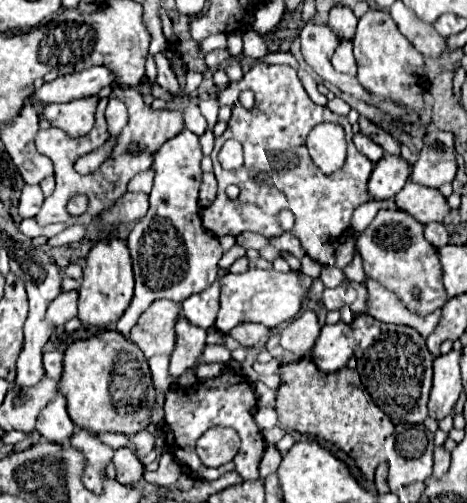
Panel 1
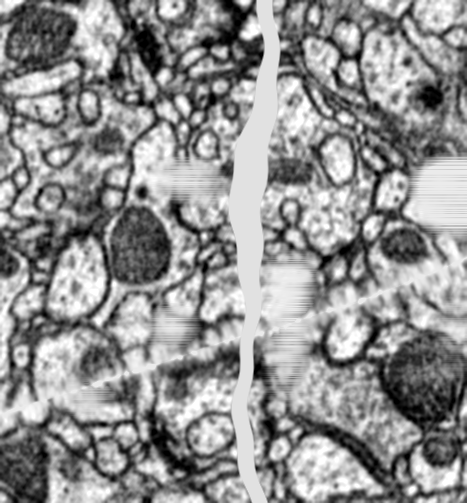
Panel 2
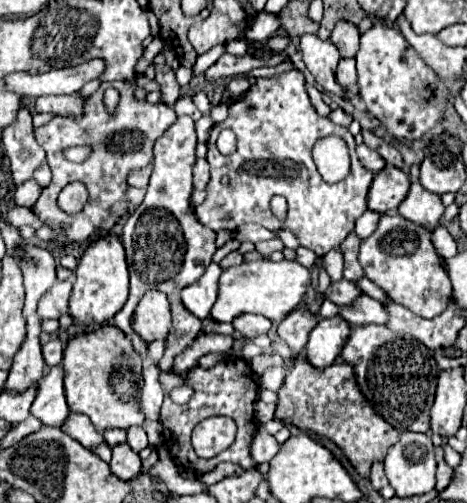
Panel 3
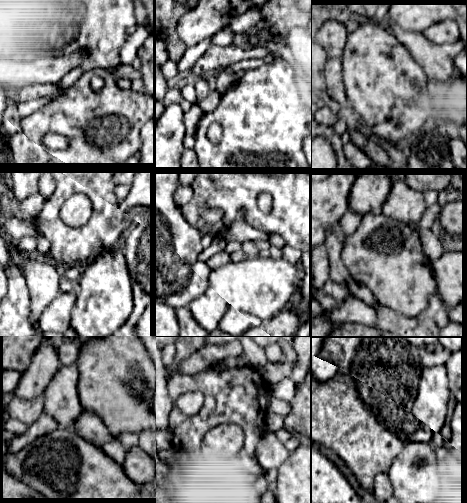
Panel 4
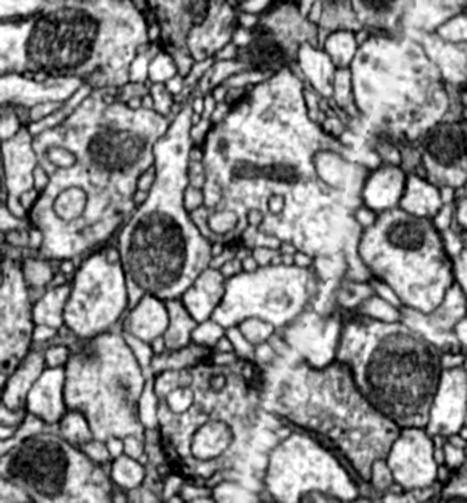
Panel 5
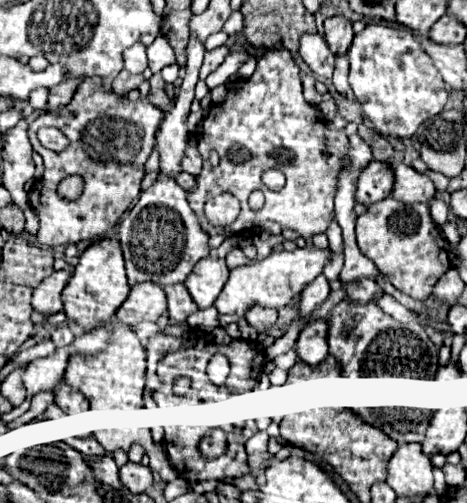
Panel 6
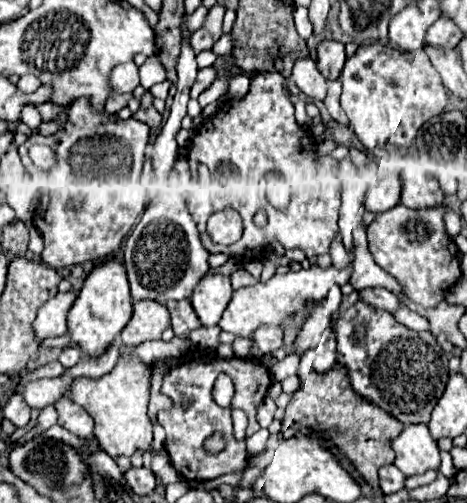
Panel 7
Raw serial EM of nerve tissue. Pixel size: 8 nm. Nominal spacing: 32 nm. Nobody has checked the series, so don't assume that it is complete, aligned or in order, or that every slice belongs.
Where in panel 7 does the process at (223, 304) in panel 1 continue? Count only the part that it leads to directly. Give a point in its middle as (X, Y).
(264, 304)

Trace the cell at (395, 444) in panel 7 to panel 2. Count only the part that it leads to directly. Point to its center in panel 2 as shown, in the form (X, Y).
(433, 478)

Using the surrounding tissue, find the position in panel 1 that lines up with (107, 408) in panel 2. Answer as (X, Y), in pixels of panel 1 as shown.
(123, 419)

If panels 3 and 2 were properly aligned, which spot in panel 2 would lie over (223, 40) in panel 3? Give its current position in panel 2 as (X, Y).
(203, 42)

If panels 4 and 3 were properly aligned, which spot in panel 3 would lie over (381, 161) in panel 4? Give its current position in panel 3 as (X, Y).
(393, 164)

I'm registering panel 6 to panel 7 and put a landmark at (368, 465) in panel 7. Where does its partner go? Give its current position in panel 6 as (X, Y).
(361, 485)

